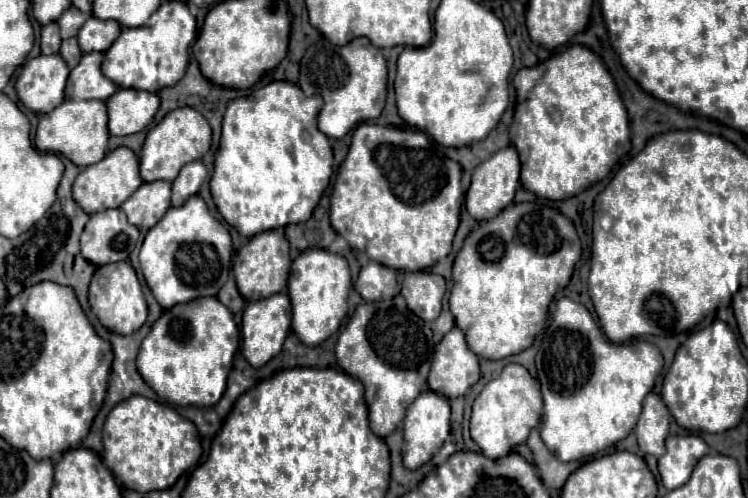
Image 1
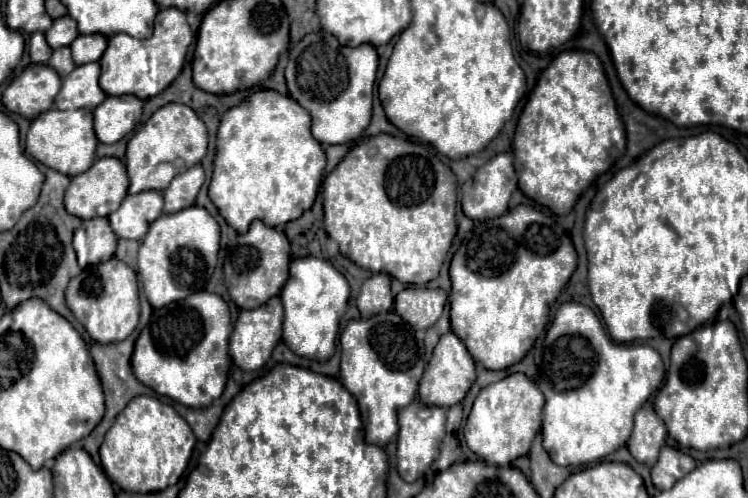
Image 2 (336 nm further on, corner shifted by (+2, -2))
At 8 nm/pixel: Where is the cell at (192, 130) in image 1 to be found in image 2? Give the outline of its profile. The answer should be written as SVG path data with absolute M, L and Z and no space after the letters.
M185 104L161 106L129 140L127 144L127 172L129 172L129 194L143 190L165 190L173 176L185 172L193 164L199 164L207 152L207 126L203 120Z

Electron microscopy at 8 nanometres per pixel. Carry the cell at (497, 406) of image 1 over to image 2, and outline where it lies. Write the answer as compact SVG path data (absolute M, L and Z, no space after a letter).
M511 374L479 392L465 424L465 442L487 464L507 466L515 458L525 456L531 448L533 436L541 430L545 398L533 380L525 374Z

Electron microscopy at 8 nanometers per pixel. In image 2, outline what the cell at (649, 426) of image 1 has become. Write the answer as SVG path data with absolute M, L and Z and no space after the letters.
M645 404L635 414L635 428L627 442L631 456L637 462L653 466L657 462L661 446L665 444L665 438L667 438L665 422L655 414L651 404Z

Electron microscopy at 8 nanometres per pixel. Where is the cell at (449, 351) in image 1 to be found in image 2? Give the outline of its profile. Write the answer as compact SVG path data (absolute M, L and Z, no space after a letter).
M447 332L439 338L439 342L433 350L433 356L427 364L425 376L421 378L419 400L423 404L429 404L429 406L449 408L465 398L465 394L469 392L473 382L475 382L475 360L471 358L465 344L461 344L461 340L453 332Z

